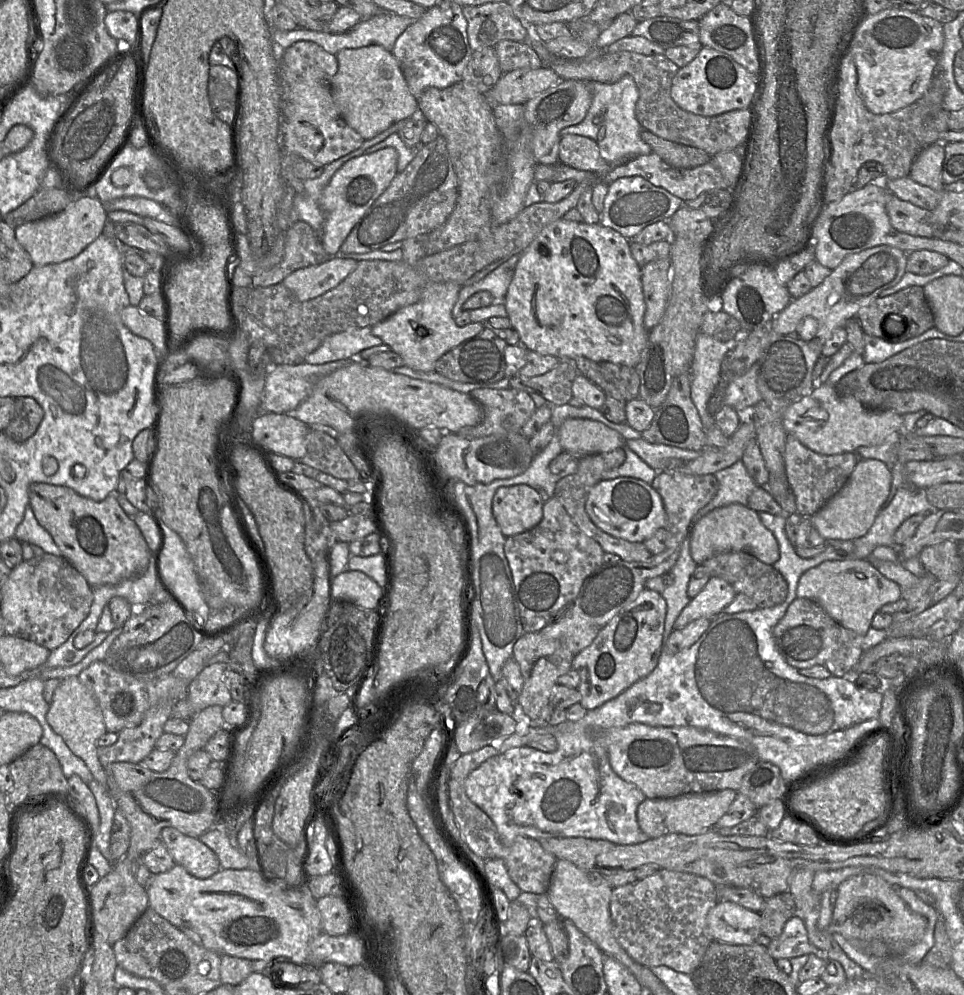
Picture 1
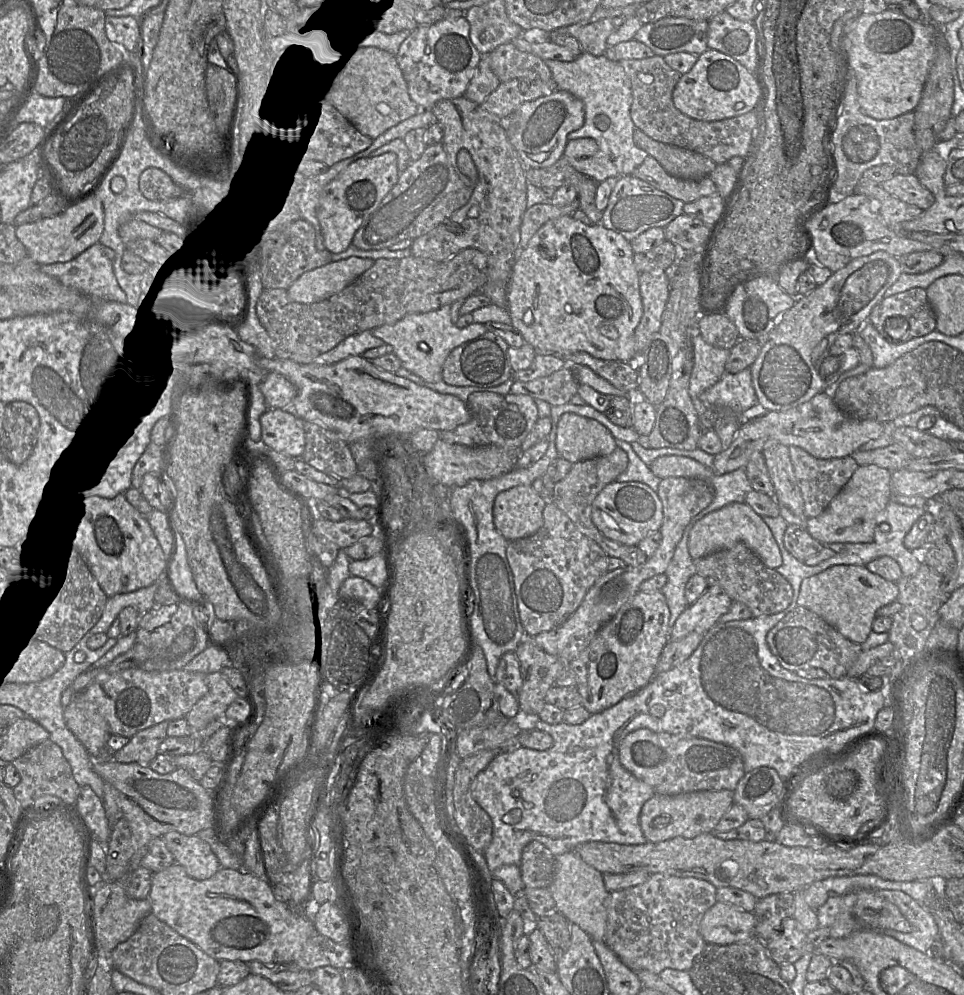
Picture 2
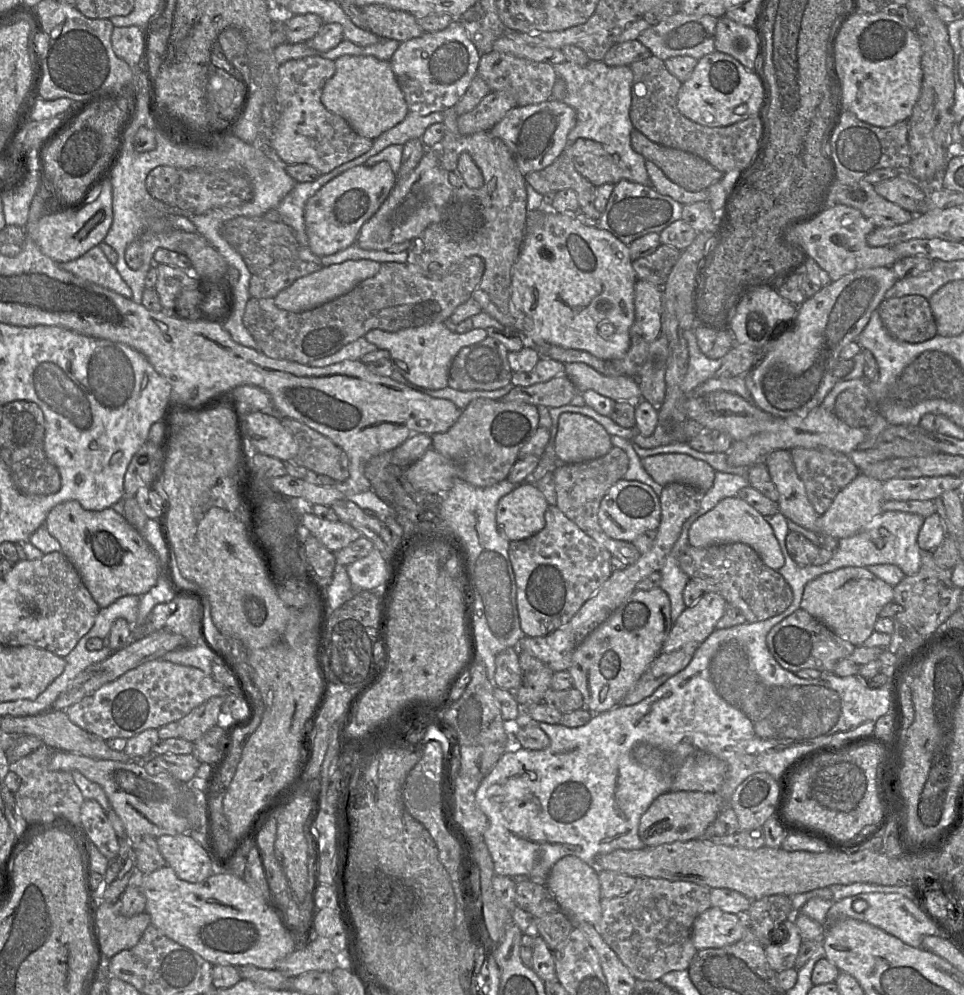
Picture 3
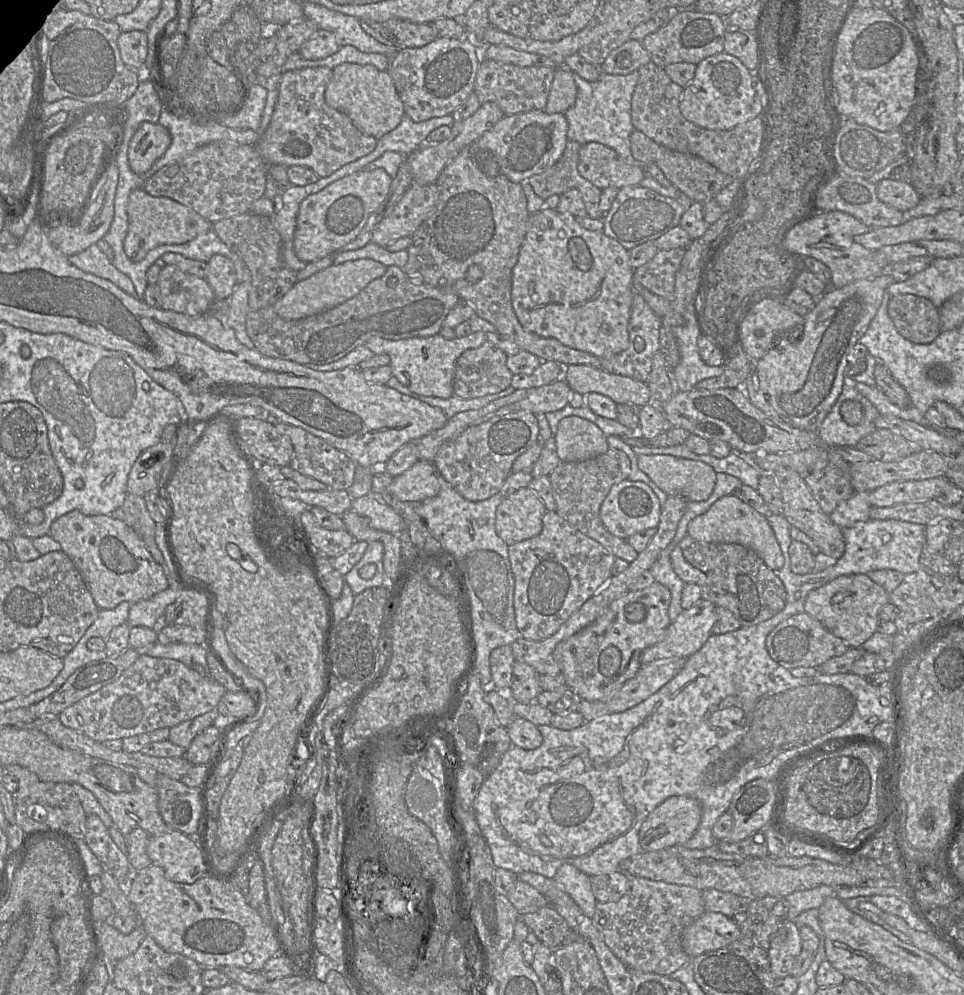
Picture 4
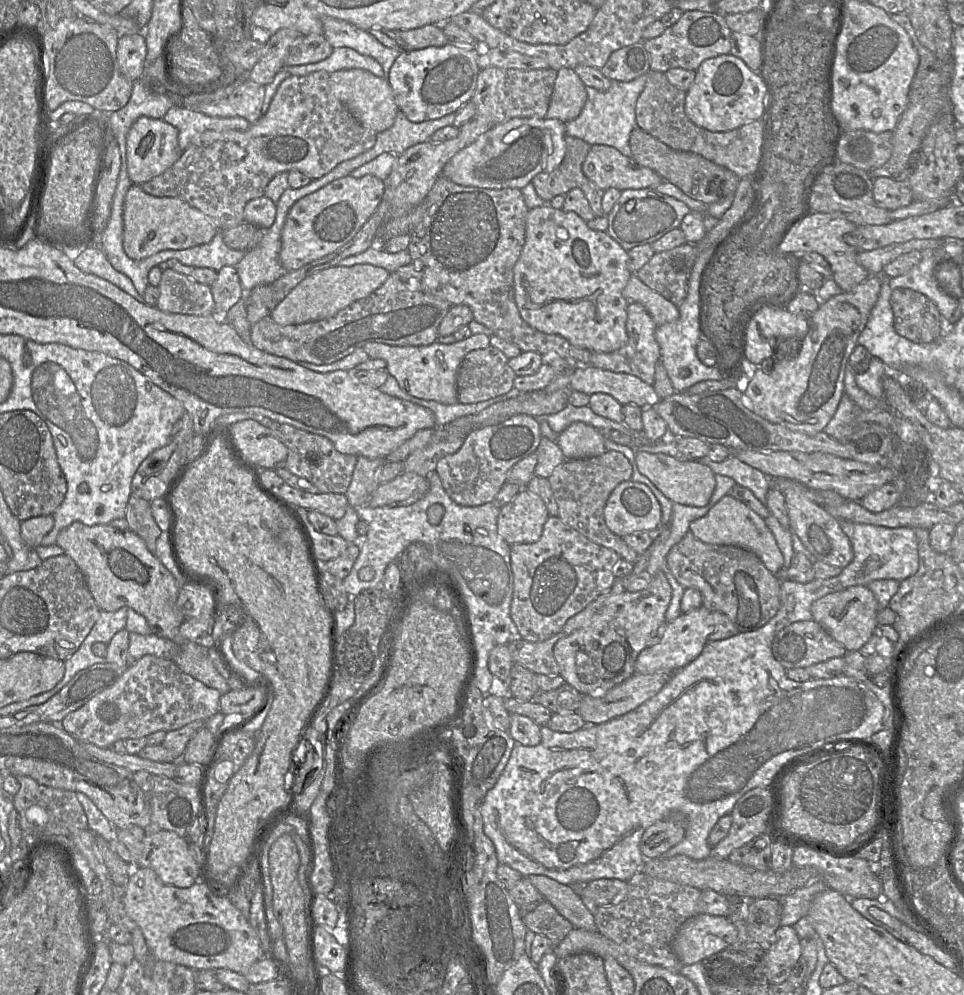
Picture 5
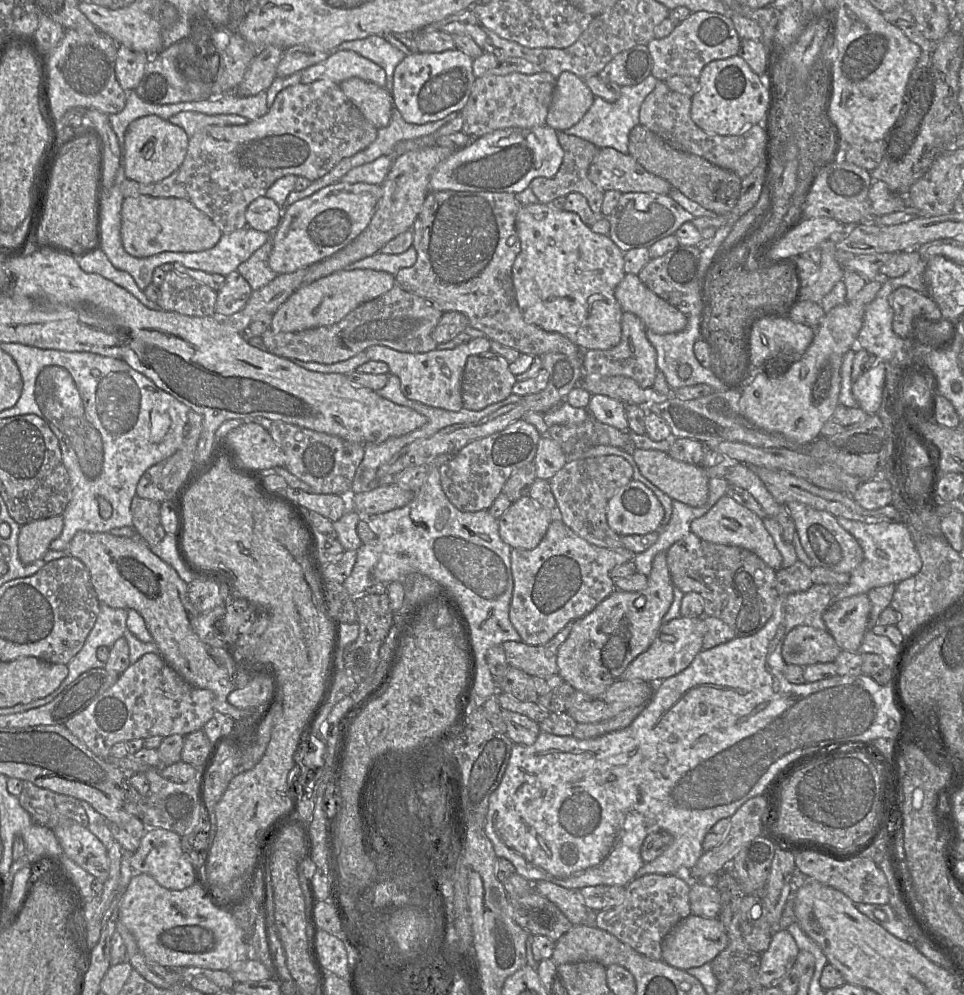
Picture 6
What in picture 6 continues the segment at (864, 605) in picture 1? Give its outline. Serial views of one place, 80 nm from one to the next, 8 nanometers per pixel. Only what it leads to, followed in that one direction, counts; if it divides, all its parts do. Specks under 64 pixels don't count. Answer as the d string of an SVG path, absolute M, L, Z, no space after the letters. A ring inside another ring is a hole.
M857 594L831 605L822 618L841 650L856 652L867 632L870 612L868 594Z

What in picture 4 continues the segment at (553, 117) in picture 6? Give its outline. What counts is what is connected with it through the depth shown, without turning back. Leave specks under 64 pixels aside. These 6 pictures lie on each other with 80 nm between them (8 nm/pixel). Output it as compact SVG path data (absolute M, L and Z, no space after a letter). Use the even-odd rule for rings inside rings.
M565 66L556 68L544 111L547 114L565 113L574 105L576 97L574 72Z

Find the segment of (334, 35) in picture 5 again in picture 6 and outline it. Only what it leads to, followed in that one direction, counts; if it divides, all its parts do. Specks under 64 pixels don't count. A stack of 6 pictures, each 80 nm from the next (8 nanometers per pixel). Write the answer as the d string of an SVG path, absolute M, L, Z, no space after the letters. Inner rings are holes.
M370 35L362 39L345 41L340 44L338 49L351 50L381 66L386 73L385 88L392 94L394 70L406 56L403 52L380 35Z

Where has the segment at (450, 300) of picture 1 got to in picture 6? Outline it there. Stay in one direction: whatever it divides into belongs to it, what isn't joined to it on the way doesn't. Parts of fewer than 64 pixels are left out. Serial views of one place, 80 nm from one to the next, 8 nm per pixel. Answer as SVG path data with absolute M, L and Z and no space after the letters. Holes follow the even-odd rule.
M483 336L473 338L453 349L436 348L425 353L399 352L382 345L370 346L365 352L370 360L388 365L389 373L400 379L400 389L406 398L435 408L459 411L463 408L461 378L467 358L487 352L490 347L491 340Z

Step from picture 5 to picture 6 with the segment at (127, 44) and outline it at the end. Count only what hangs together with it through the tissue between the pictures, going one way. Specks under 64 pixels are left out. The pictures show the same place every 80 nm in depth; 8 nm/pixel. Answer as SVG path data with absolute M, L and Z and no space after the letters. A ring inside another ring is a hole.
M119 45L116 55L116 78L126 92L135 90L145 71L150 56L135 52L124 45Z

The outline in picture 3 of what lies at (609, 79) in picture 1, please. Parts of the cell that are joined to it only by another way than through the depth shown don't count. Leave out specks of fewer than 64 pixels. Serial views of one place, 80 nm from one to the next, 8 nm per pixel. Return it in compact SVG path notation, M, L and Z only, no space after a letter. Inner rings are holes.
M651 55L629 67L633 73L630 119L635 129L654 143L697 155L723 173L747 168L759 148L762 129L759 115L729 126L700 125L679 112L676 101L682 82L667 70L663 60Z

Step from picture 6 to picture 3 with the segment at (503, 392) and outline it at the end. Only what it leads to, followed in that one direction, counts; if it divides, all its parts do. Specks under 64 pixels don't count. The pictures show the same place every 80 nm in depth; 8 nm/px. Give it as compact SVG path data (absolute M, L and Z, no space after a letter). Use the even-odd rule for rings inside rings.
M489 336L476 344L463 347L452 361L448 386L459 391L492 391L505 387L511 382L513 375L508 352L501 342Z

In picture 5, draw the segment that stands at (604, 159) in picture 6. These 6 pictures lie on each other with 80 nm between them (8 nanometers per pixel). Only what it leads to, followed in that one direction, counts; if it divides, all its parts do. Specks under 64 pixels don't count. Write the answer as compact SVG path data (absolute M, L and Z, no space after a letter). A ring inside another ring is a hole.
M601 144L591 145L582 171L598 188L653 189L664 179L652 169L641 166L617 149Z

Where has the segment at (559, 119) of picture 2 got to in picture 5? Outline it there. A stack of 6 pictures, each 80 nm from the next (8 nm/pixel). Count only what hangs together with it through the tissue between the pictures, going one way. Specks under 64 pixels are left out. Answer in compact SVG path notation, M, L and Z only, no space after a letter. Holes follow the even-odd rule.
M512 118L481 134L453 156L442 175L461 186L488 189L522 189L539 173L549 173L562 162L565 151L565 123L548 118Z

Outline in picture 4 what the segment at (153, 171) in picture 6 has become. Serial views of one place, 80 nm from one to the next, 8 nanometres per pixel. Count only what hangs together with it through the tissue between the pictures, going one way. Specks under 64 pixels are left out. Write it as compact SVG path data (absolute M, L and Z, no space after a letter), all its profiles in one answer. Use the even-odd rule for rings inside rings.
M143 122L128 146L128 162L131 170L143 175L150 170L171 144L169 131L158 123Z

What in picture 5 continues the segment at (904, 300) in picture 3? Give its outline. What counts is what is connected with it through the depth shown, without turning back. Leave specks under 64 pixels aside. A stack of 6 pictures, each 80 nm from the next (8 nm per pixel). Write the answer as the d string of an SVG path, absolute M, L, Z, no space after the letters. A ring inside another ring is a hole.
M907 288L892 291L890 305L896 332L908 340L931 343L945 332L945 320L927 296Z

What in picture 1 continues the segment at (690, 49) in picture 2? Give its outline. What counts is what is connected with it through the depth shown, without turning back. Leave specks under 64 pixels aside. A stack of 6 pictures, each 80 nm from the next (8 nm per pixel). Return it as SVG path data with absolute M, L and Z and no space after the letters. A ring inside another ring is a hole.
M657 16L638 22L632 36L641 36L663 49L676 46L690 46L699 49L699 25L696 20L681 20Z

